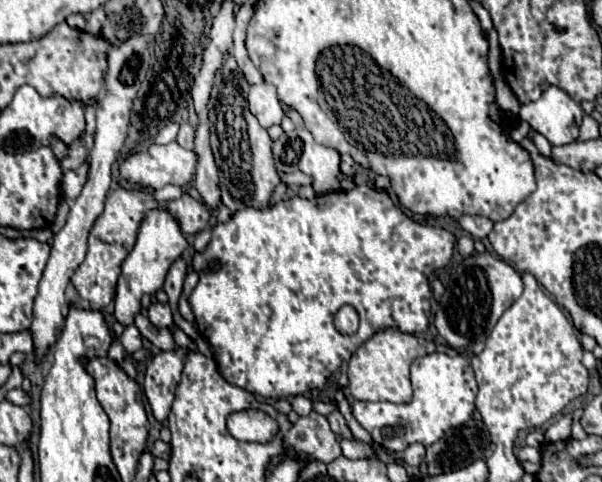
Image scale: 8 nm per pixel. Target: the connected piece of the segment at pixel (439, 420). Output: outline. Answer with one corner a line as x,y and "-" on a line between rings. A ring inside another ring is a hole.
430,353
412,363
412,389
414,397
406,405
396,403
366,403
354,401
352,415
372,435
376,443
402,453
410,443
436,443
448,429
460,427
474,413
474,399
478,393
474,371
462,355

